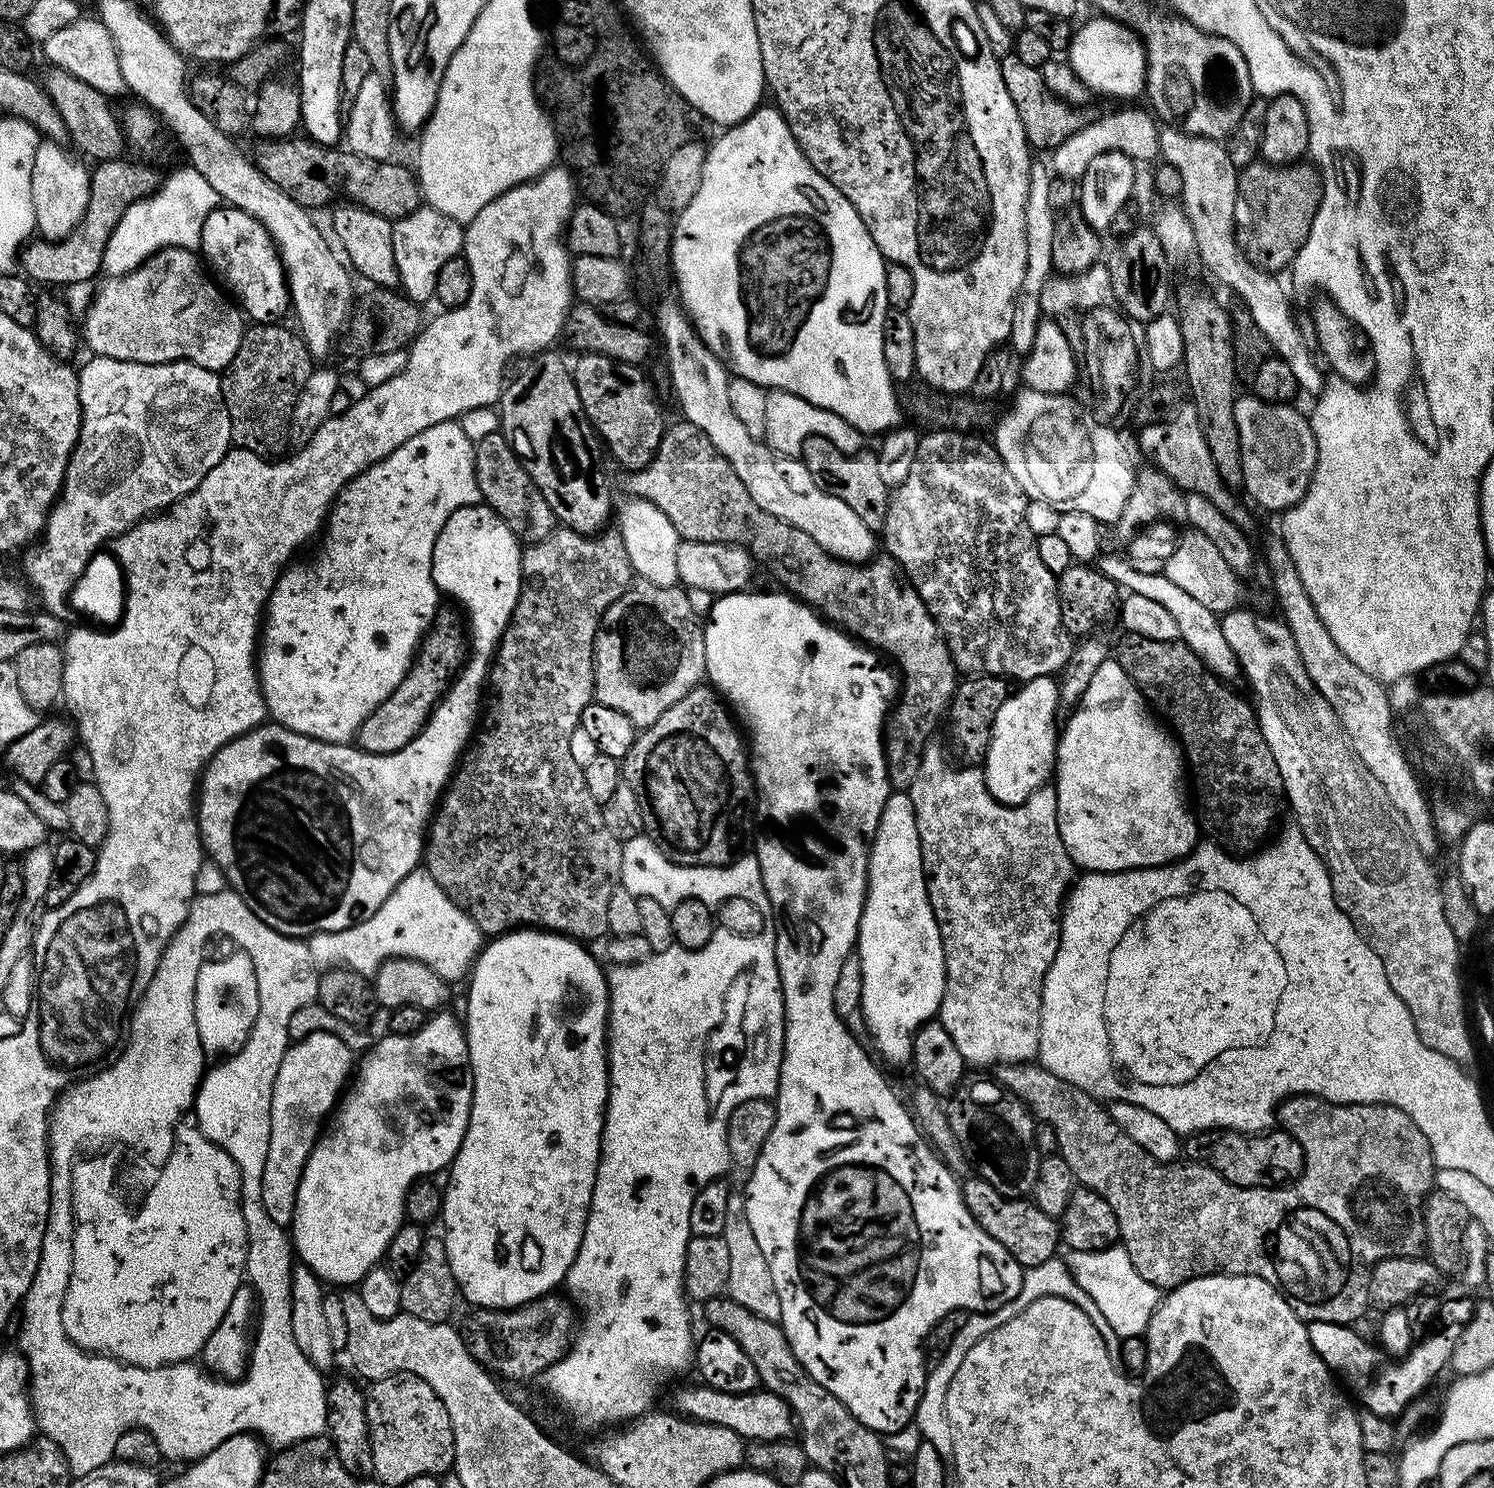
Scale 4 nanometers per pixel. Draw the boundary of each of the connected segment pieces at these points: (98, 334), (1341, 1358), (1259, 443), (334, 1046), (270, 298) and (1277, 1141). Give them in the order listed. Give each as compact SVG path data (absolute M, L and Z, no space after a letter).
M163 248L146 263L139 264L133 272L105 279L105 284L95 289L92 303L82 316L82 340L85 345L88 343L89 353L139 364L169 364L175 360L189 360L211 372L223 373L230 366L234 354L238 354L246 320L241 309L225 295L221 285L209 275L206 268L204 273L203 267L205 265L201 257L193 249Z
M1464 1296L1458 1297L1457 1300L1443 1301L1440 1304L1440 1313L1437 1314L1431 1327L1427 1329L1429 1332L1421 1340L1419 1337L1413 1343L1401 1359L1405 1359L1401 1364L1388 1364L1390 1356L1387 1351L1381 1350L1375 1343L1373 1343L1374 1345L1367 1344L1355 1332L1357 1330L1355 1327L1346 1324L1318 1322L1317 1320L1307 1321L1308 1337L1310 1346L1314 1346L1314 1350L1322 1358L1324 1365L1332 1369L1342 1384L1342 1379L1344 1379L1343 1387L1353 1397L1356 1395L1360 1399L1359 1407L1363 1411L1396 1418L1423 1393L1420 1391L1451 1361L1456 1339L1468 1325L1473 1307L1473 1301L1468 1301Z
M1245 394L1237 399L1234 406L1234 422L1238 422L1238 438L1242 446L1243 491L1252 495L1251 503L1261 504L1277 514L1293 508L1308 492L1318 458L1311 419L1305 413L1303 416L1292 404L1271 404L1254 395Z
M315 1032L306 1038L289 1043L288 1049L285 1050L282 1058L282 1066L278 1066L278 1078L274 1078L274 1094L270 1098L270 1146L266 1150L266 1166L262 1166L262 1204L266 1206L266 1214L270 1218L270 1222L281 1230L287 1229L291 1225L296 1203L298 1202L298 1186L302 1182L302 1174L306 1170L306 1162L310 1158L317 1140L322 1135L322 1129L325 1127L326 1121L333 1115L334 1109L337 1107L338 1101L341 1099L350 1077L353 1075L354 1060L352 1064L352 1057L354 1057L353 1048L345 1037L336 1036L333 1032Z
M217 206L202 226L199 251L210 268L212 263L211 271L217 277L224 276L226 288L228 283L227 291L238 301L249 321L275 324L283 321L284 315L289 315L290 297L284 263L280 261L272 235L265 230L262 222L258 222L258 218L231 206Z
M1209 1130L1189 1135L1182 1152L1189 1161L1203 1161L1226 1182L1243 1188L1274 1188L1296 1179L1304 1170L1304 1151L1300 1143L1283 1130L1265 1130L1255 1134Z

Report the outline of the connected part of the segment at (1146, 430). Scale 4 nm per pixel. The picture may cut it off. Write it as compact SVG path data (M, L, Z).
M1191 402L1181 403L1168 419L1161 420L1158 424L1147 424L1139 429L1138 435L1141 450L1152 459L1149 461L1166 473L1177 488L1188 494L1206 497L1210 502L1214 502L1214 506L1218 506L1218 510L1222 510L1222 514L1226 514L1226 518L1230 518L1230 522L1234 522L1234 526L1251 529L1249 505L1236 500L1237 493L1228 488L1226 482L1222 482L1222 474L1218 474L1214 458L1210 458L1210 449L1206 446L1206 438L1202 438L1202 426L1198 426L1198 414Z

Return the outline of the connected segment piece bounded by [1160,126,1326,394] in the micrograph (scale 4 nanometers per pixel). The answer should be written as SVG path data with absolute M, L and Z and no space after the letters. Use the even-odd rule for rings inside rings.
M1175 126L1160 128L1160 156L1163 163L1182 174L1182 190L1179 199L1188 216L1190 226L1194 226L1198 260L1208 267L1208 272L1220 284L1236 292L1239 303L1250 310L1258 330L1266 334L1269 349L1280 356L1290 366L1297 385L1311 394L1319 393L1326 383L1326 376L1320 373L1321 365L1317 357L1306 350L1296 325L1297 317L1292 314L1292 304L1288 301L1288 292L1276 281L1273 273L1265 272L1244 257L1244 251L1236 240L1236 222L1234 208L1236 202L1236 181L1238 170L1230 162L1227 147L1219 140L1191 136Z

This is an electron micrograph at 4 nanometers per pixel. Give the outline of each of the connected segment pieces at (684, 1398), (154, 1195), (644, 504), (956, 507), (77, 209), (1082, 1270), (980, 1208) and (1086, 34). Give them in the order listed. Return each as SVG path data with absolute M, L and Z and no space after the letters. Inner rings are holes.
M680 1388L676 1392L675 1411L690 1420L701 1420L714 1426L734 1430L746 1442L754 1440L787 1440L794 1432L792 1407L778 1394L763 1390L723 1392L717 1388Z
M183 1125L176 1131L176 1147L174 1154L170 1155L170 1158L162 1166L162 1172L160 1172L159 1181L154 1185L153 1190L150 1192L149 1199L142 1205L139 1215L131 1215L125 1211L125 1206L119 1204L119 1200L115 1199L114 1185L112 1178L118 1173L118 1167L109 1155L95 1156L94 1158L87 1161L87 1163L80 1163L79 1168L76 1168L75 1172L75 1191L74 1201L76 1203L77 1210L77 1221L79 1229L75 1237L75 1257L73 1265L70 1270L70 1282L66 1286L66 1298L62 1302L62 1326L66 1330L66 1334L70 1339L73 1340L79 1348L84 1349L85 1352L94 1352L98 1356L111 1356L114 1360L120 1360L123 1364L133 1364L134 1366L142 1366L143 1368L161 1368L167 1364L183 1364L185 1362L192 1362L197 1359L203 1353L204 1347L206 1346L206 1338L210 1338L210 1334L214 1334L214 1330L218 1330L218 1322L222 1322L222 1314L226 1314L226 1309L230 1307L230 1302L234 1298L234 1294L239 1290L240 1287L245 1283L246 1280L246 1269L248 1267L248 1223L244 1217L244 1207L240 1205L238 1200L238 1181L237 1181L237 1167L232 1164L232 1160L225 1156L223 1151L218 1150L218 1146L215 1146L210 1142L203 1134L201 1134L199 1128L190 1125Z
M628 498L621 508L619 505L618 518L619 514L618 531L626 546L633 573L639 579L654 582L654 586L675 585L680 579L676 563L678 562L678 546L682 537L674 530L670 518L666 518L666 514L662 514L658 506L639 498Z
M928 432L920 436L918 450L914 454L914 463L910 466L910 474L906 476L906 482L895 485L891 489L882 529L882 544L883 547L884 544L888 547L885 548L887 555L896 561L900 571L916 588L922 602L926 602L934 622L948 644L952 661L961 673L1003 676L1012 682L1027 682L1039 676L1052 676L1064 669L1074 647L1073 637L1069 636L1064 629L1064 623L1060 621L1057 577L1053 576L1050 570L1046 570L1042 558L1038 558L1037 536L1027 525L1028 495L1024 493L1022 486L1018 486L1014 474L1006 470L1002 458L996 455L995 447L989 441L987 444L980 439L984 438L967 432Z
M47 138L41 139L38 150L34 154L34 170L30 178L30 194L34 198L34 218L36 232L45 240L61 240L82 222L86 214L86 206L90 202L90 182L92 181L89 169L83 168L70 153L64 149L63 143Z
M1122 1246L1103 1248L1097 1252L1073 1252L1066 1256L1068 1268L1074 1274L1074 1282L1094 1298L1094 1306L1102 1310L1102 1318L1110 1322L1110 1326L1120 1335L1144 1336L1147 1324L1151 1320L1162 1299L1161 1289L1155 1288L1146 1278L1134 1270L1134 1262L1130 1262L1130 1254Z
M975 1174L969 1175L961 1183L960 1192L974 1222L978 1222L978 1226L982 1226L982 1230L986 1230L994 1242L1002 1242L1002 1246L1006 1246L1006 1250L1010 1250L1012 1257L1019 1262L1021 1269L1033 1268L1038 1266L1038 1262L1046 1262L1057 1255L1056 1247L1059 1249L1062 1244L1060 1224L1050 1214L1038 1210L1031 1199L1011 1200L998 1194L990 1182Z
M1096 14L1093 20L1088 20L1084 25L1077 27L1072 33L1072 41L1066 49L1068 65L1086 82L1086 86L1093 93L1104 96L1121 96L1121 101L1128 102L1131 96L1136 96L1145 91L1148 79L1148 58L1144 54L1144 45L1139 36L1113 20L1111 16Z

